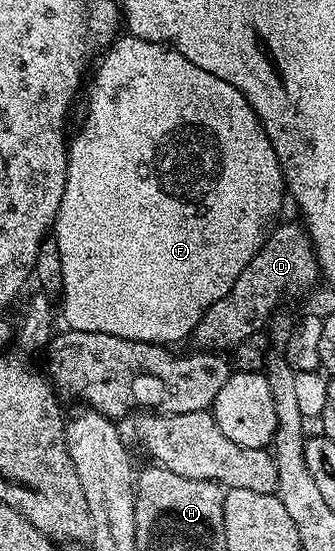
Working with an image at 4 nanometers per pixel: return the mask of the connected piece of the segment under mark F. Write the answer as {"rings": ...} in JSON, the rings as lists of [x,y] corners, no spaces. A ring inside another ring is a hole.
{"rings":[[[131,34],[117,35],[99,57],[96,81],[88,96],[88,125],[71,141],[68,150],[68,173],[62,194],[60,209],[54,225],[54,239],[58,242],[58,254],[62,254],[62,286],[64,287],[64,320],[71,330],[114,334],[127,340],[141,340],[147,344],[172,346],[175,340],[188,340],[193,328],[198,326],[202,314],[218,298],[222,298],[234,286],[238,274],[246,270],[246,262],[254,258],[269,227],[268,219],[286,200],[286,185],[280,169],[278,154],[254,114],[250,102],[230,82],[222,82],[210,70],[194,66],[190,58],[178,54],[163,42],[143,40]]]}

